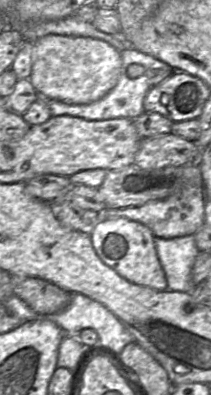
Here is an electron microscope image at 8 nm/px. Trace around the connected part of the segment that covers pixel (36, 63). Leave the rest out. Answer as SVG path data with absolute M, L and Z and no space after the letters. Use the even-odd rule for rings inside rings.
M50 34L33 43L28 80L38 93L49 99L76 105L90 104L107 95L118 82L122 67L120 51L105 41Z

